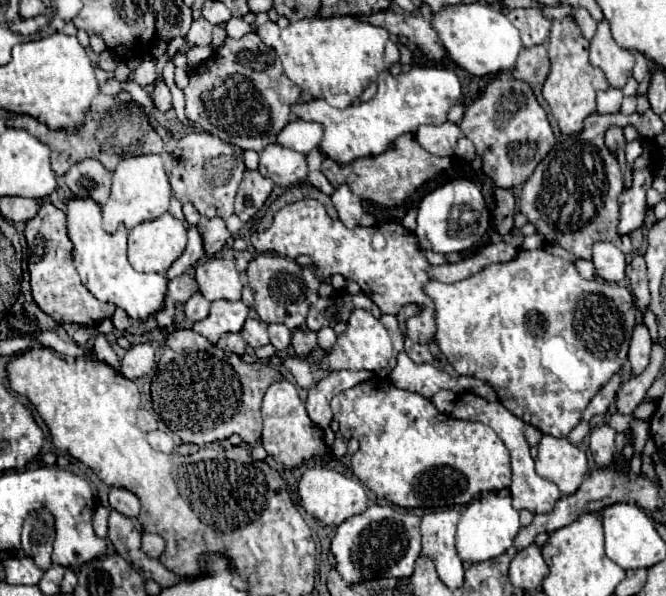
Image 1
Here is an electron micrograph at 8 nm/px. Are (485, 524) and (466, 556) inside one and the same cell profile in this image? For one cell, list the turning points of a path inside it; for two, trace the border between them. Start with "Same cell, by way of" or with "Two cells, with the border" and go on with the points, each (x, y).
Same cell, by way of (474, 540)

